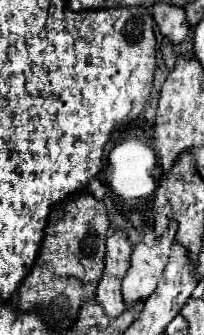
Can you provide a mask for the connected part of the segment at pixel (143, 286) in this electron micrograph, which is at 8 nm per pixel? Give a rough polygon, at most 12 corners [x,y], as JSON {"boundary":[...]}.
{"boundary":[[170,221],[154,245],[138,243],[122,281],[126,305],[146,301],[176,235]]}

